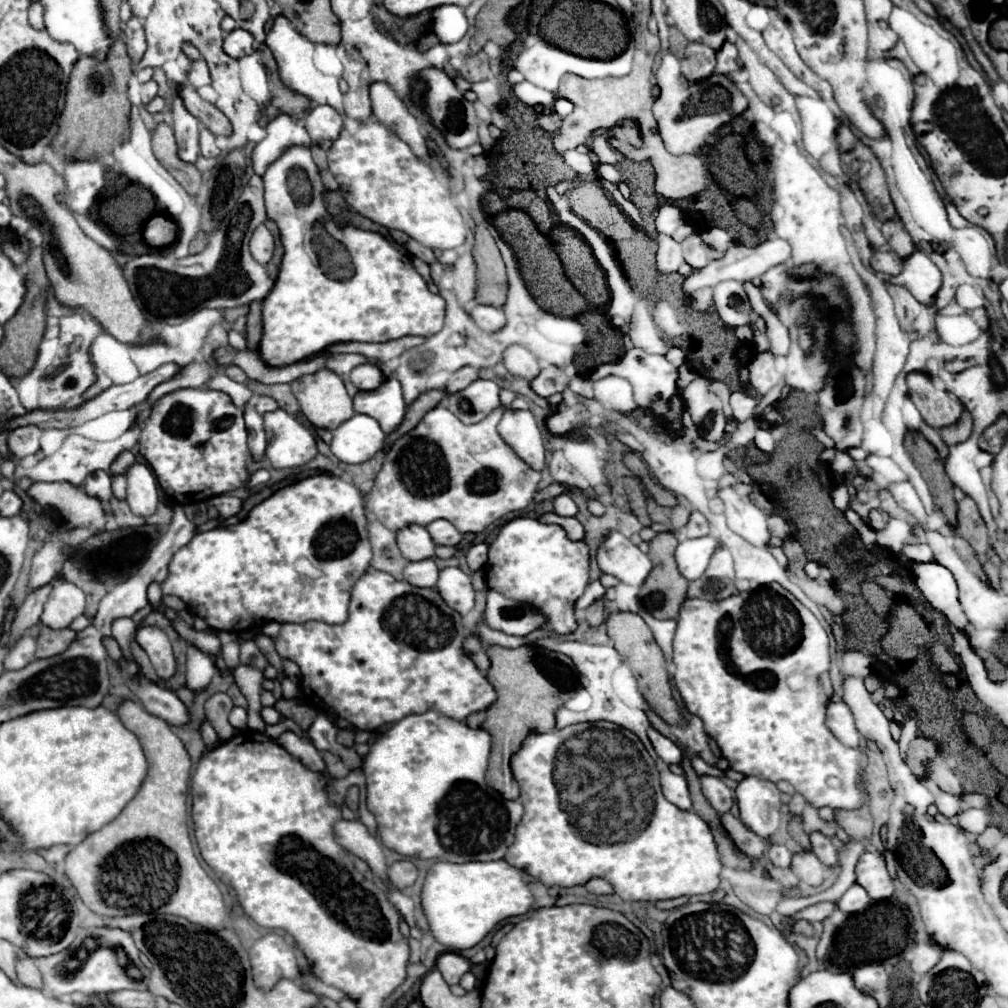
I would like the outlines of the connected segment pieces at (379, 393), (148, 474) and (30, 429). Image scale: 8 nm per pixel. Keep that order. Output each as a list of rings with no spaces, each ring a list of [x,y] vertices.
[[[395,372],[385,374],[385,380],[377,390],[359,391],[353,398],[353,404],[355,412],[375,418],[381,430],[385,430],[385,434],[393,432],[401,424],[407,410]]]
[[[133,464],[127,474],[127,504],[137,516],[151,516],[159,504],[157,480],[149,466]]]
[[[19,426],[11,430],[9,434],[9,452],[15,458],[23,458],[29,454],[35,454],[39,450],[39,438],[41,438],[41,428],[39,426]]]

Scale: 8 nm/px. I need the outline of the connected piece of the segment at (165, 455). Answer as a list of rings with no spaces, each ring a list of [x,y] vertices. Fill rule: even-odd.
[[[189,388],[159,398],[141,428],[139,452],[153,468],[159,486],[175,504],[203,502],[247,482],[247,430],[243,410],[217,390]]]

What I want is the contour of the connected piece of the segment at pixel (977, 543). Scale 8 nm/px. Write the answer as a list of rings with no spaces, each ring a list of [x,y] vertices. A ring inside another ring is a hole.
[[[965,496],[959,506],[957,506],[957,526],[955,532],[959,536],[963,536],[973,550],[979,554],[981,562],[987,558],[989,554],[989,536],[987,536],[987,528],[985,522],[977,510],[977,504],[973,498]]]

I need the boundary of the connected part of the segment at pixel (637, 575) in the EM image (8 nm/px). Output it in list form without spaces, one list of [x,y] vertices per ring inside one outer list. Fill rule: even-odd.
[[[611,530],[603,544],[597,548],[597,564],[601,572],[611,574],[631,586],[643,584],[651,572],[651,560],[647,551],[642,546],[638,547],[641,542],[639,532],[623,536],[621,532]]]

